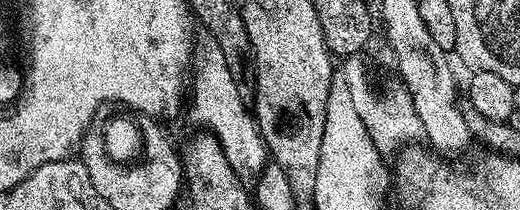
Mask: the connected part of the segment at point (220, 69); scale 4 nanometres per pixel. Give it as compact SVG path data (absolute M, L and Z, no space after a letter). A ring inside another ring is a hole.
M202 32L195 41L195 72L191 77L193 109L197 113L209 113L209 125L214 129L210 130L220 141L225 157L230 167L237 172L237 176L253 179L267 164L267 150L257 126L257 119L253 116L246 98L241 96L239 81L233 77L236 77L234 70L229 68L219 43L210 33Z

